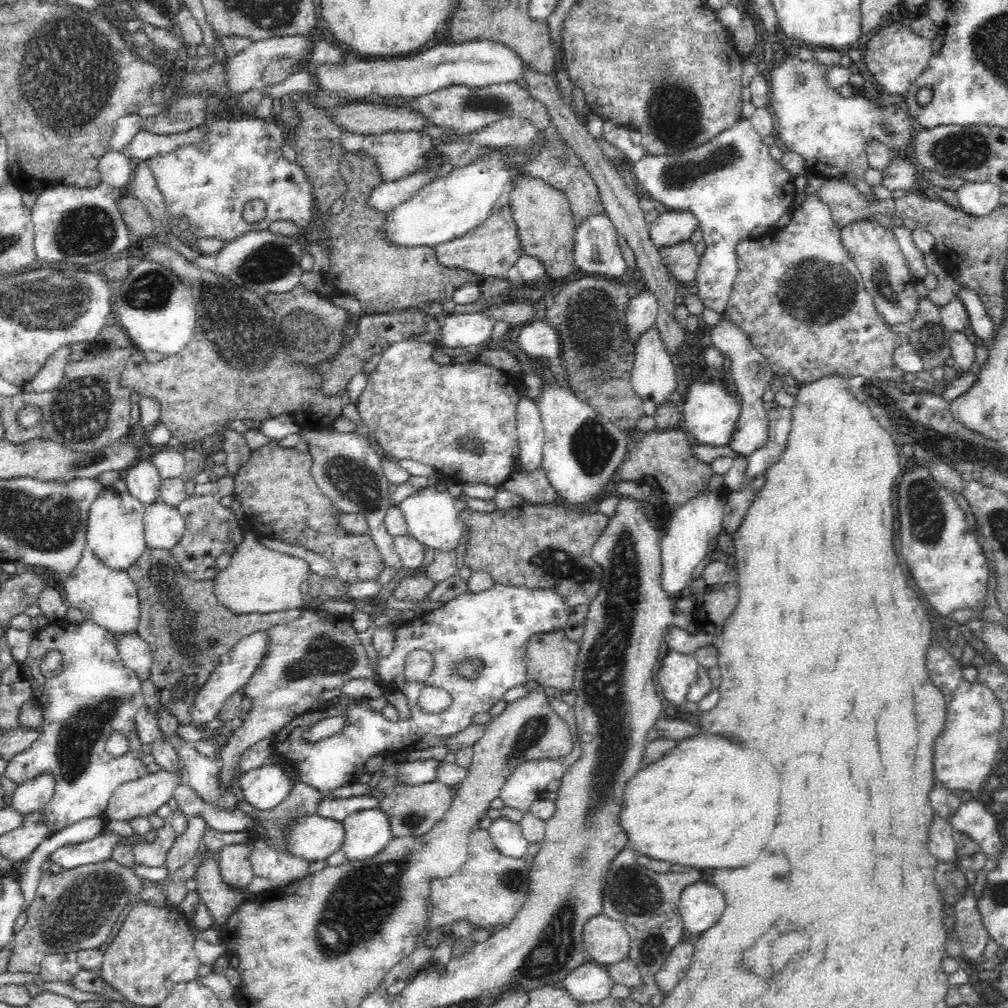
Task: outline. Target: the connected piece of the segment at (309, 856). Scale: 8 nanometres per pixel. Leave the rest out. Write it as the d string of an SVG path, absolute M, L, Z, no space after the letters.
M316 814L295 818L283 833L285 853L309 863L324 860L343 848L346 829L343 822Z

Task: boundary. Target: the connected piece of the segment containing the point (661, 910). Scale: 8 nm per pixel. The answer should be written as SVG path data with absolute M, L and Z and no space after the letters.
M628 844L614 858L604 886L602 907L606 917L618 920L628 931L629 956L642 975L642 984L630 988L630 997L641 1005L648 1004L658 992L655 976L670 950L688 937L679 915L678 902L689 884L702 881L702 874L696 870L686 874L657 873L638 864L638 856L639 853Z

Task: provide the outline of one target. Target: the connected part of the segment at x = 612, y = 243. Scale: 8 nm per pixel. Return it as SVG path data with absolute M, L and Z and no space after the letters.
M605 212L581 220L575 230L574 237L573 255L576 268L588 272L589 275L605 276L613 280L618 280L620 276L624 276L628 266L622 258L622 252L618 245L619 237L616 227Z

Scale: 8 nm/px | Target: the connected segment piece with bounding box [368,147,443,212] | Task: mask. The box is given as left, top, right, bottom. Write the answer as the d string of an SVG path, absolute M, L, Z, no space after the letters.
M432 147L427 154L429 163L412 174L403 176L397 181L383 181L368 196L370 208L387 212L395 205L402 204L408 197L414 196L423 185L430 184L438 178L438 170L442 168L442 159L438 159L440 151Z

